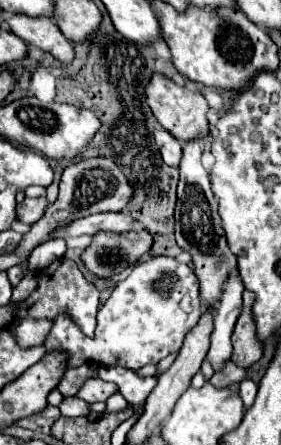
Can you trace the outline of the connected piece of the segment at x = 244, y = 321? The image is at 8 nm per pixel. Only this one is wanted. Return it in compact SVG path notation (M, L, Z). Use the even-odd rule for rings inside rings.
M244 291L244 305L242 313L236 321L234 333L232 333L232 361L238 367L250 367L262 357L262 343L256 335L256 323L252 317L252 303L256 295L252 291Z

